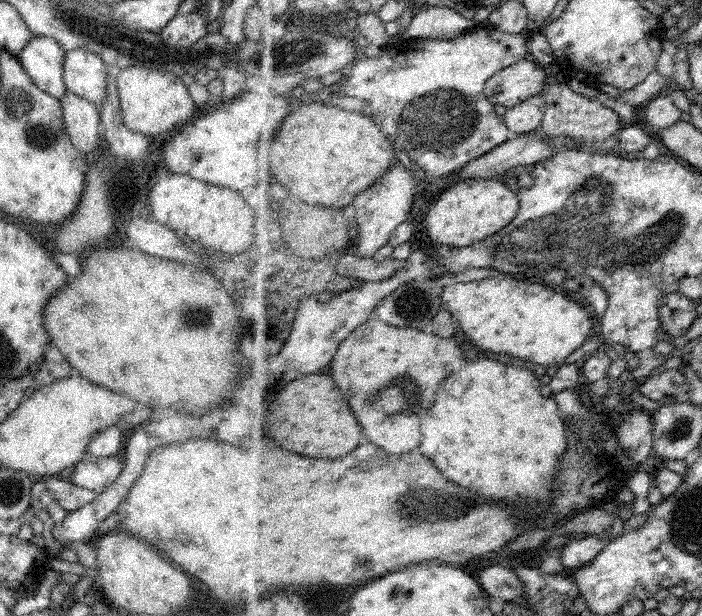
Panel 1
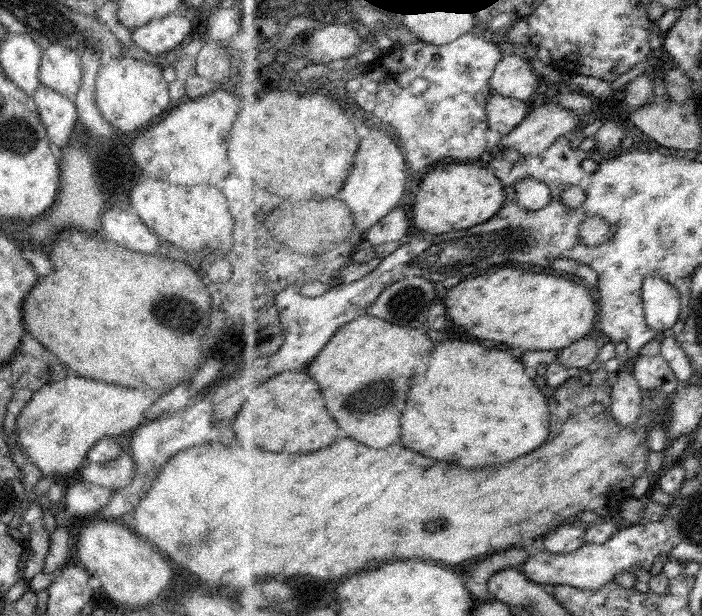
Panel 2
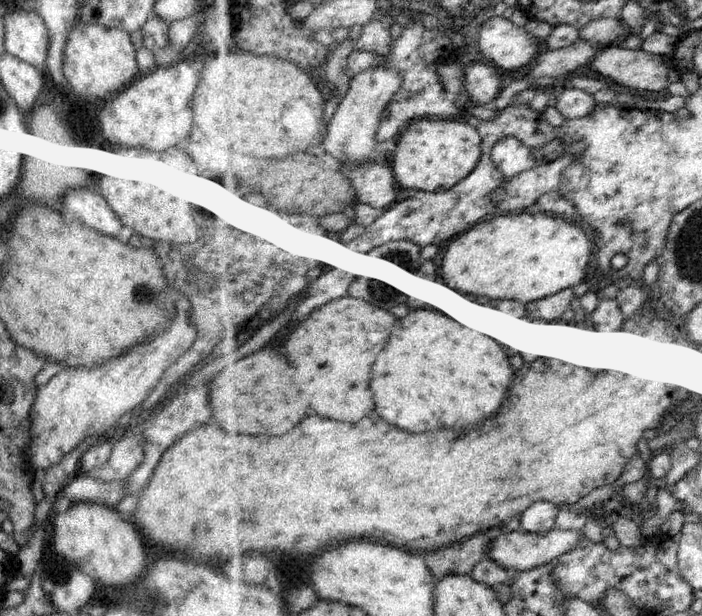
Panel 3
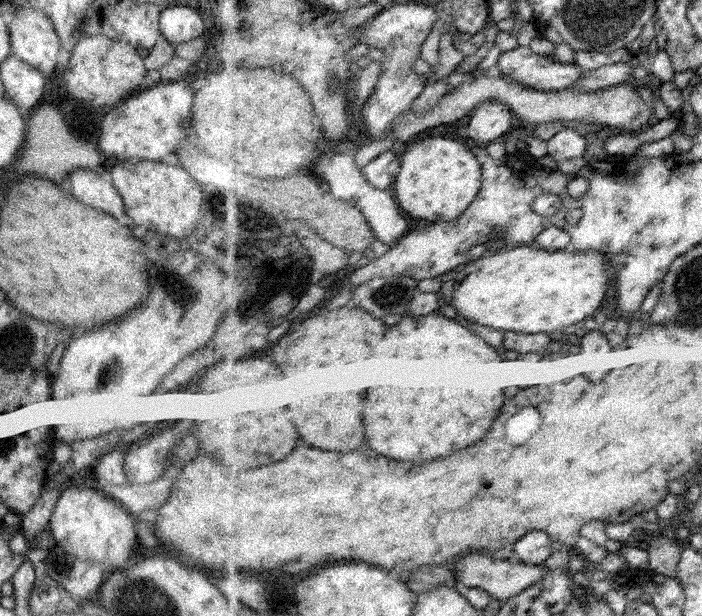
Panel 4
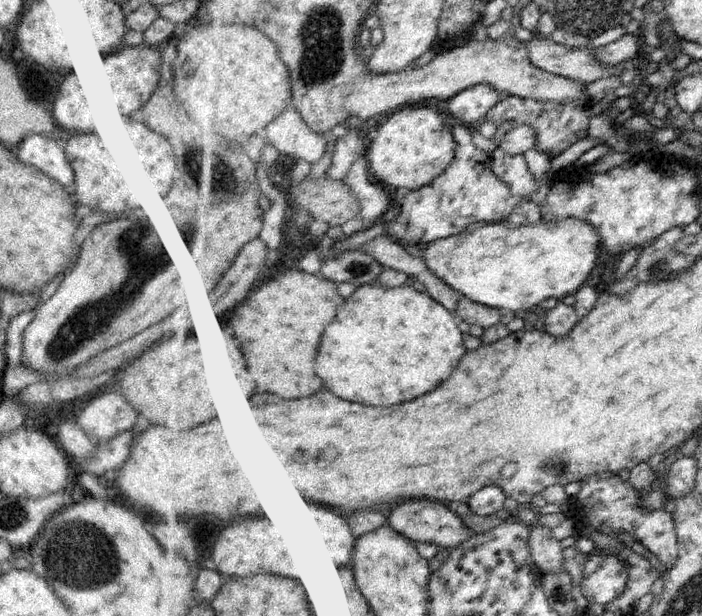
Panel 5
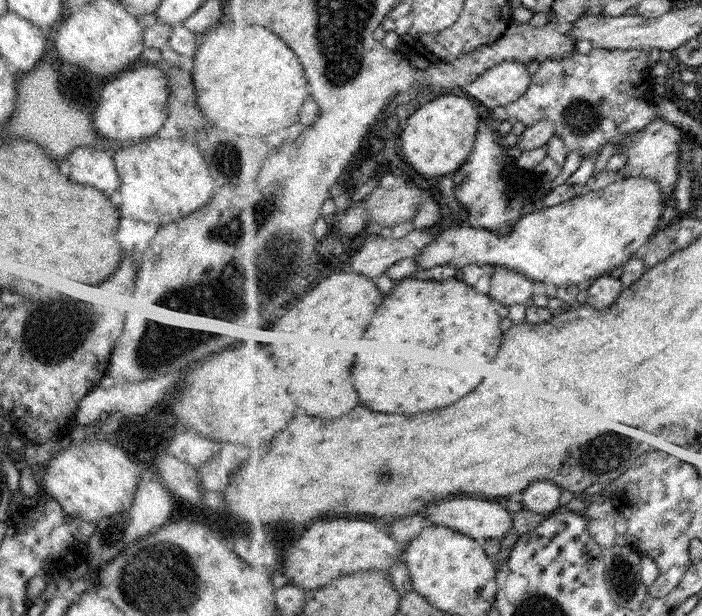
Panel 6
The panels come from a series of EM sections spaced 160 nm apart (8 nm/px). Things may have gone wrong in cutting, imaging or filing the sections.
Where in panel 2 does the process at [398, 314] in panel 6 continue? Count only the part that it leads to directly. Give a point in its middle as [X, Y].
[475, 405]

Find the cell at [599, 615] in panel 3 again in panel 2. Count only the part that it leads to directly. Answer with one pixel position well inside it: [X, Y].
[511, 586]

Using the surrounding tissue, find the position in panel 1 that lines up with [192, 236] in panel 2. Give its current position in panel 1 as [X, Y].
[205, 234]

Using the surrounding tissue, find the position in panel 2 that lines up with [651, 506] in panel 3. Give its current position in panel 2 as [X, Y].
[667, 531]

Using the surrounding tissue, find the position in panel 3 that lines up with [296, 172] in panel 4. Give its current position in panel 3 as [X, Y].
[292, 143]

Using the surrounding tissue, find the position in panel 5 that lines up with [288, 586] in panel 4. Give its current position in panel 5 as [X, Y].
[221, 544]

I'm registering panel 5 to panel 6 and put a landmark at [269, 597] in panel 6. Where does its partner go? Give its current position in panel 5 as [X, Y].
[178, 575]

